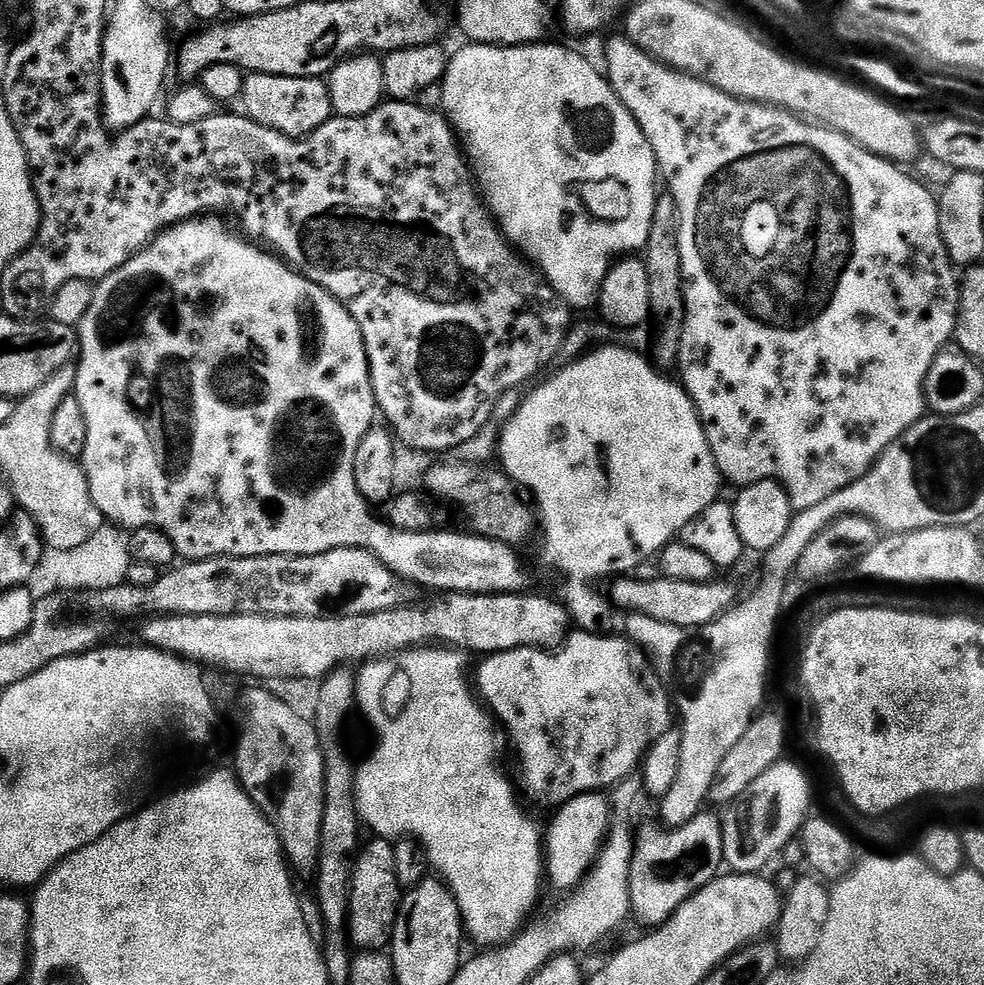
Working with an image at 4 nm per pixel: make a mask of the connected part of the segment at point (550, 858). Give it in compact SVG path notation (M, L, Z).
M588 792L584 796L576 796L561 804L555 809L552 825L546 828L546 835L542 840L542 848L546 853L546 880L556 888L575 889L588 874L589 868L596 862L596 856L604 846L605 839L610 827L610 800L608 804L607 795Z

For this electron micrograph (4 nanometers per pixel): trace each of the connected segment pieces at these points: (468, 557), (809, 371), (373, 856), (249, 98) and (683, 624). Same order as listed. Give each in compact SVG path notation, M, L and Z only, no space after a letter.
M205 214L197 219L184 220L181 224L168 228L165 232L160 233L156 239L151 240L144 248L140 249L134 258L130 258L130 262L126 262L118 270L114 270L110 275L105 276L103 280L93 287L90 310L86 310L82 322L78 325L78 361L80 360L80 364L75 365L74 399L80 407L86 426L84 453L78 457L78 463L84 470L90 498L100 512L101 517L109 525L115 525L123 530L157 528L170 538L170 542L174 542L177 557L188 562L193 560L213 560L219 556L313 556L314 554L322 554L339 548L366 548L368 551L373 552L392 573L409 585L421 584L424 588L433 588L436 594L493 596L494 594L506 594L507 592L523 593L527 589L524 587L528 584L528 572L520 565L520 560L516 557L517 549L513 545L503 544L485 536L474 536L464 530L461 530L461 532L436 532L437 530L404 532L402 529L392 527L383 519L375 520L372 517L373 509L368 501L364 500L362 494L359 493L358 482L355 481L354 476L354 460L355 455L358 453L358 446L378 420L376 399L372 394L372 383L368 373L368 359L362 342L362 334L358 330L358 322L354 322L354 318L344 309L344 306L338 303L329 292L322 290L320 285L310 282L298 272L292 271L285 261L271 251L249 242L243 235L237 234L235 231L232 233L220 220L223 219L219 215Z
M617 34L612 41L604 48L604 60L608 63L606 68L606 79L608 85L614 90L614 94L630 110L630 114L638 122L642 134L646 134L646 142L654 150L654 158L659 175L668 183L667 191L674 198L678 206L678 218L680 219L680 253L682 264L680 269L684 275L684 329L680 332L680 355L678 357L678 369L680 368L679 379L682 387L688 393L688 397L694 402L696 412L704 424L704 433L708 439L710 450L714 454L714 462L718 466L721 477L728 480L735 486L747 486L757 484L763 480L776 480L787 490L788 496L792 499L792 507L796 512L810 510L810 506L818 506L818 502L830 498L830 494L838 494L846 486L858 482L864 477L873 466L876 460L885 450L892 445L906 430L910 430L922 419L926 412L924 403L924 383L926 374L930 370L930 362L934 362L936 355L949 347L956 330L956 313L960 302L960 290L958 287L958 272L952 260L946 254L946 248L942 242L940 223L938 222L938 210L940 209L937 197L924 184L919 184L912 176L904 173L901 165L884 160L868 152L861 144L856 144L849 136L843 136L841 132L833 132L832 129L823 127L807 119L793 116L791 112L785 112L783 108L769 106L766 104L754 104L751 100L739 100L736 96L730 96L725 92L697 79L696 76L688 76L685 72L676 72L665 64L660 64L652 56L646 54L642 49L633 44L631 40L623 35Z
M384 838L373 841L373 844L365 843L355 857L350 885L350 940L360 950L384 950L389 947L402 899L402 889L394 874L394 847Z
M253 72L245 75L239 103L244 104L242 112L248 119L293 138L309 136L334 115L328 85L320 78L286 78Z
M629 574L611 581L610 599L613 605L619 611L621 608L624 614L648 615L659 622L670 623L685 630L691 630L691 628L700 630L705 624L723 616L733 604L737 603L738 595L736 596L735 586L720 579L713 578L707 584L682 582L665 576L660 576L654 581L640 581L635 575Z

